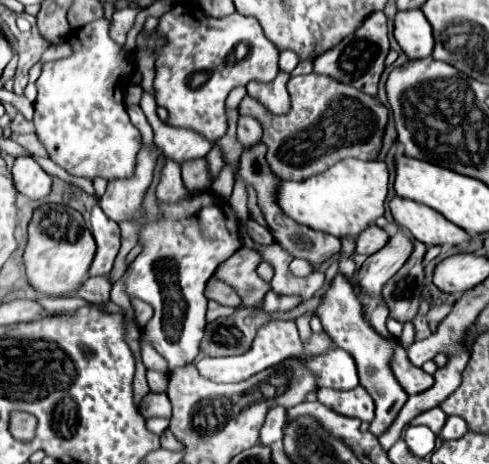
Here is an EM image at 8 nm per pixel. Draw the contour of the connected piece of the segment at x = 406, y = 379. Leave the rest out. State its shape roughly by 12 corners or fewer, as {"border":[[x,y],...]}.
{"border":[[395,348],[389,366],[407,394],[433,386],[433,376],[413,366],[407,352]]}

